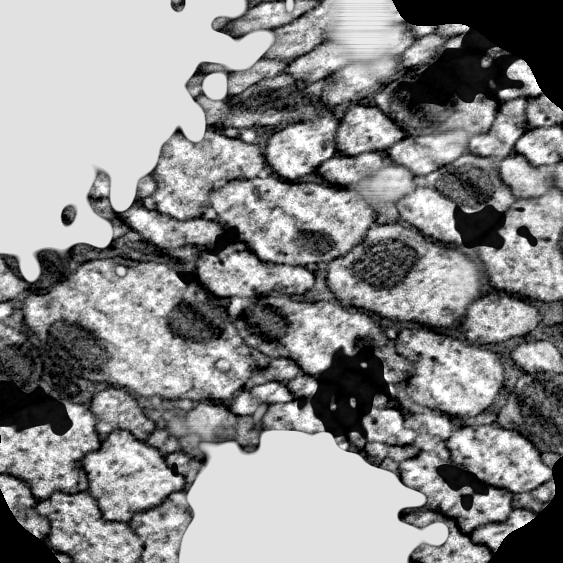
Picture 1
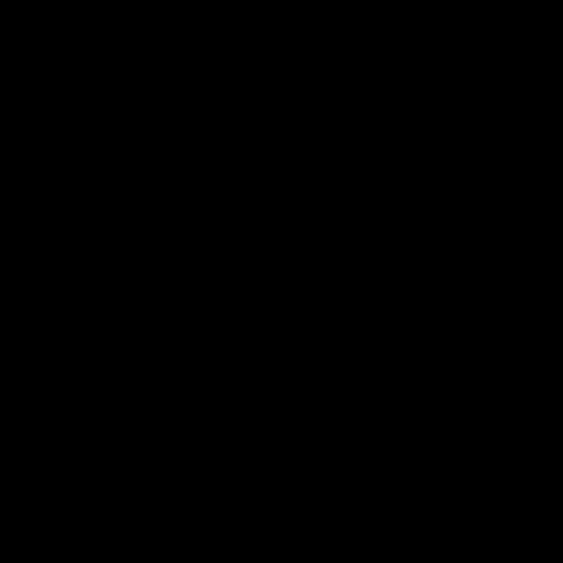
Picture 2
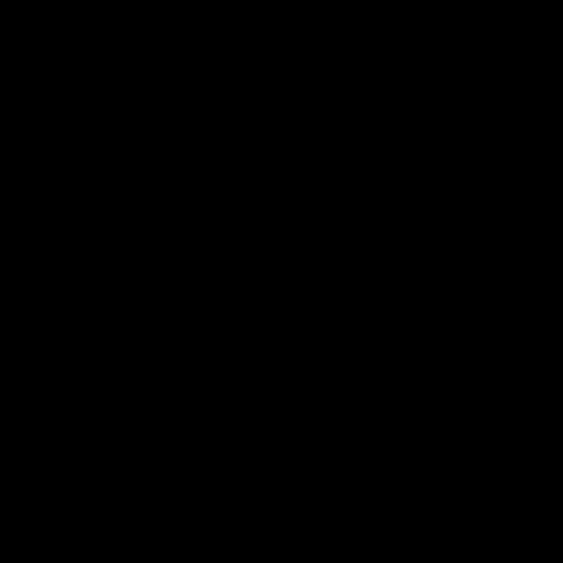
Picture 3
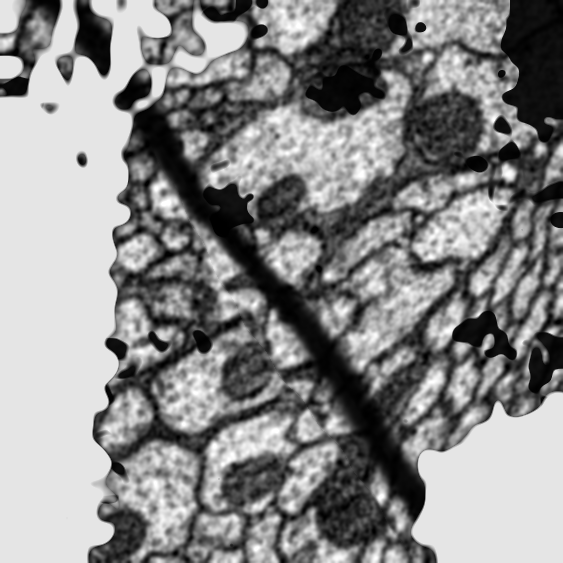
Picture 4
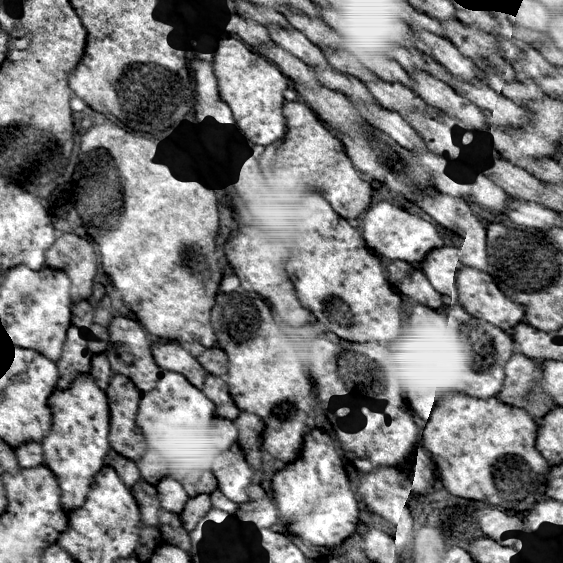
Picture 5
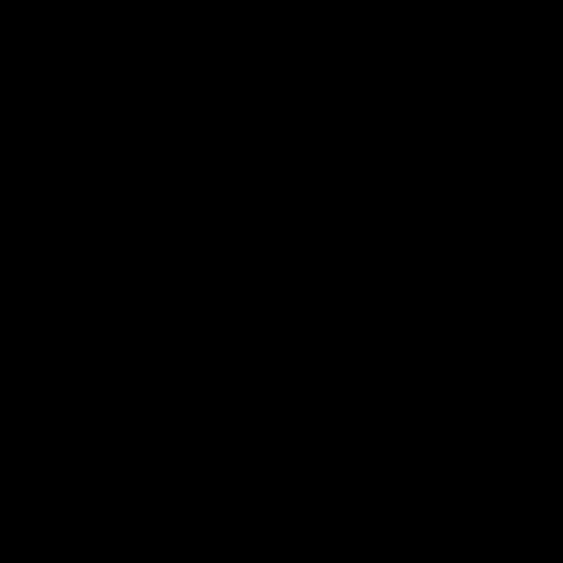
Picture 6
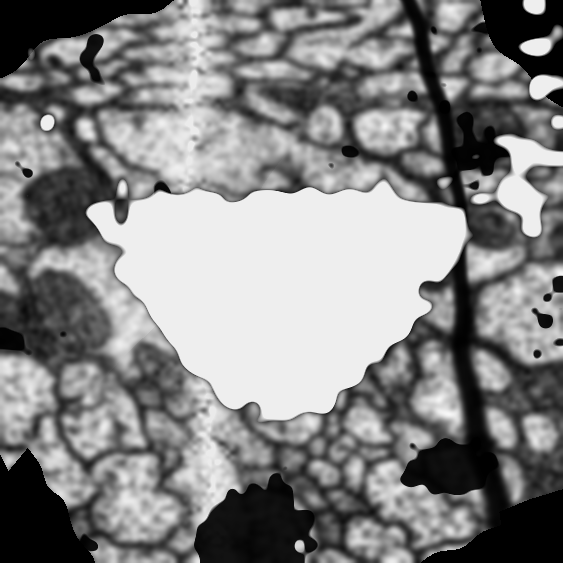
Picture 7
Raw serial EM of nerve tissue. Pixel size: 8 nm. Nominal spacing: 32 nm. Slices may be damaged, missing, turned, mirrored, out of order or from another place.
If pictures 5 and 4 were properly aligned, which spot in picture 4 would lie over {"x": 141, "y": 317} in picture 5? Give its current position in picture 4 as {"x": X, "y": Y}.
{"x": 211, "y": 157}

